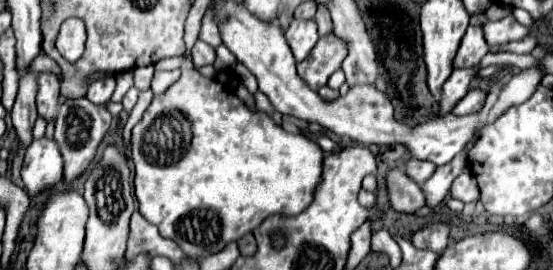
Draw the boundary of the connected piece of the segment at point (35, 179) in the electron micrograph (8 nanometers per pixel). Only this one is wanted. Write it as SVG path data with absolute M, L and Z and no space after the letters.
M38 138L30 144L24 154L22 180L28 188L28 194L34 196L48 186L56 186L62 180L64 160L58 144L52 138Z

